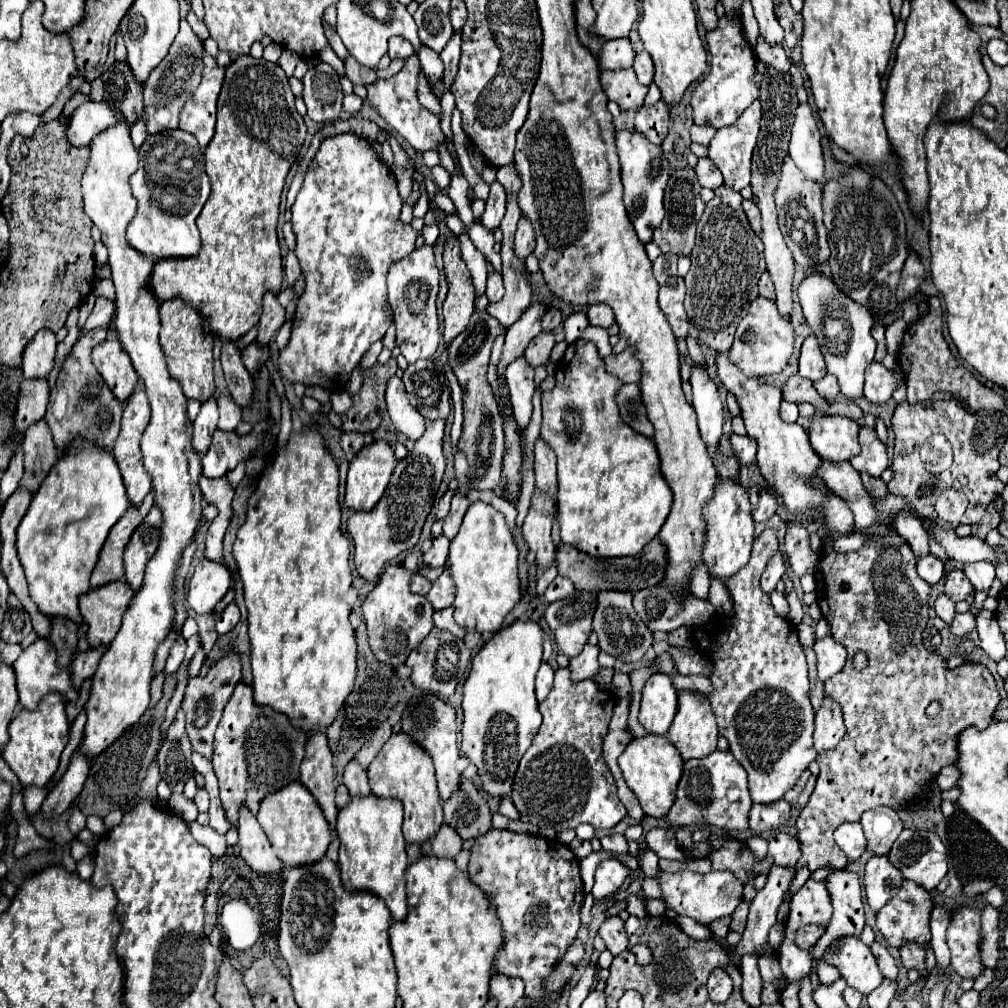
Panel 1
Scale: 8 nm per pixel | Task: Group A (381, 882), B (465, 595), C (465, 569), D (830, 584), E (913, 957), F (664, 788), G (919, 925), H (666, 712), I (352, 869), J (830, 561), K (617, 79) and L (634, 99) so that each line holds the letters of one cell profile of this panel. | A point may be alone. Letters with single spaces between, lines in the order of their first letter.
A I
B C
D J
E
F
G
H
K L

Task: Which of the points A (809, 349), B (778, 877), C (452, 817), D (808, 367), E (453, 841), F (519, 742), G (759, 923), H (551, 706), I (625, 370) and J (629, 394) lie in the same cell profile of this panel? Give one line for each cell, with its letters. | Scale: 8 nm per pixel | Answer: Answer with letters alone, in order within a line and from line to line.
A D
B G
C
E
F
H
I
J

